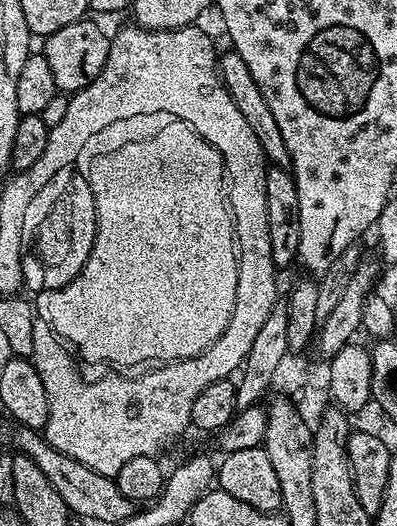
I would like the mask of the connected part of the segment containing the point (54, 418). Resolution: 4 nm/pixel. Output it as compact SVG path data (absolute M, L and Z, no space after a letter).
M129 24L117 35L116 33L110 39L110 47L108 48L108 64L104 64L104 72L100 72L100 76L96 76L96 80L92 80L92 84L88 84L83 90L70 98L68 104L68 112L64 112L64 116L60 119L60 124L56 124L56 132L50 132L52 140L56 146L66 146L66 162L73 167L80 159L80 151L84 148L84 143L97 131L104 129L108 124L114 123L115 118L124 118L126 115L139 114L139 111L151 110L170 110L174 114L181 115L193 122L194 126L206 134L208 138L219 149L226 154L226 162L230 165L230 178L234 179L234 210L238 210L238 234L241 235L242 242L242 278L241 278L241 294L238 294L238 306L241 308L240 316L236 321L231 323L230 330L226 332L225 339L218 342L214 349L207 355L207 358L198 358L196 362L182 362L181 366L170 366L169 369L162 370L162 374L150 374L150 378L142 378L142 382L130 382L130 386L126 386L126 382L118 382L118 378L114 378L114 382L98 382L98 386L82 386L82 382L78 382L78 378L74 378L74 370L70 370L70 362L66 362L66 349L61 338L57 338L52 332L52 328L48 328L48 324L35 321L34 324L34 356L33 364L40 372L40 380L44 384L44 392L48 396L48 420L46 421L46 429L44 437L52 444L52 448L56 448L60 452L64 452L64 456L72 456L72 460L80 460L80 464L88 464L88 468L92 468L96 472L100 472L104 476L113 478L120 472L120 468L124 468L124 464L128 464L128 460L136 460L136 456L151 456L161 455L161 450L165 446L170 446L182 433L187 429L191 429L192 423L192 404L196 400L196 396L200 396L200 392L204 392L204 388L208 388L208 384L212 384L221 378L230 378L234 373L245 363L248 356L248 348L252 348L252 340L256 340L256 335L260 332L260 327L264 324L264 320L268 320L268 316L272 312L272 308L276 304L274 298L278 294L278 282L274 279L276 267L272 260L272 244L268 244L268 216L266 215L266 197L264 196L264 176L268 169L266 161L266 153L260 148L260 140L256 140L256 135L252 132L252 128L248 128L248 120L244 120L244 112L240 112L240 108L236 108L236 104L232 100L232 96L228 92L228 88L222 82L222 75L218 72L216 65L216 53L214 54L214 42L201 30L201 25L185 26L184 28L176 28L175 30L145 30L143 26L137 24Z

